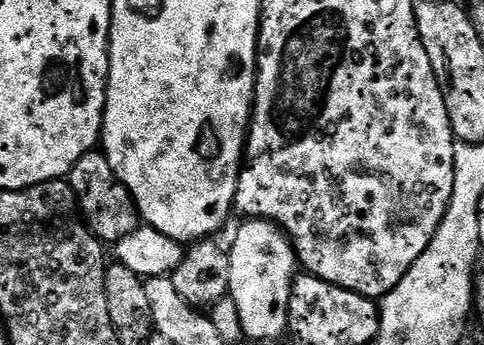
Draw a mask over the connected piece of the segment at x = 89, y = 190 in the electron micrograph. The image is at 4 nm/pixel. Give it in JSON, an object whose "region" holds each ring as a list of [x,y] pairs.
{"region":[[[93,150],[78,158],[70,173],[70,183],[76,200],[80,203],[80,214],[84,223],[105,245],[115,245],[117,240],[126,238],[141,227],[142,216],[137,211],[136,199],[127,186],[116,177],[103,151]]]}

